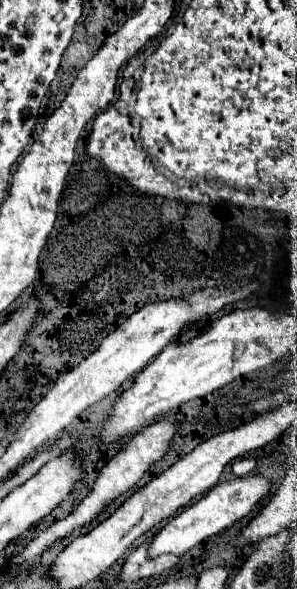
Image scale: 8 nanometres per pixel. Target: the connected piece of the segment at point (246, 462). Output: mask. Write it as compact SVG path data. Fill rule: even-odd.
M247 457L247 459L237 459L237 461L233 463L233 473L235 473L237 477L243 477L243 475L251 473L253 469L255 469L255 459L251 459L251 457Z

